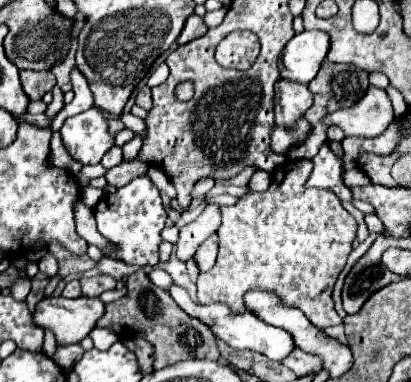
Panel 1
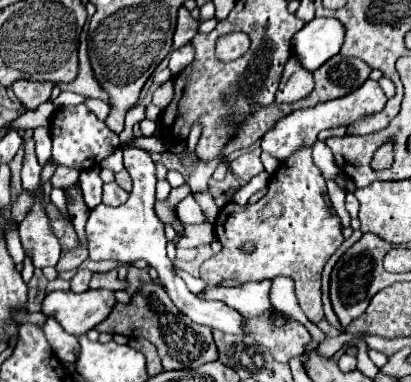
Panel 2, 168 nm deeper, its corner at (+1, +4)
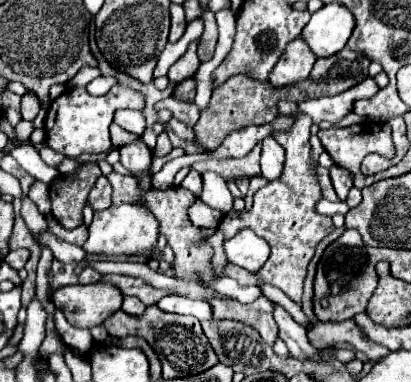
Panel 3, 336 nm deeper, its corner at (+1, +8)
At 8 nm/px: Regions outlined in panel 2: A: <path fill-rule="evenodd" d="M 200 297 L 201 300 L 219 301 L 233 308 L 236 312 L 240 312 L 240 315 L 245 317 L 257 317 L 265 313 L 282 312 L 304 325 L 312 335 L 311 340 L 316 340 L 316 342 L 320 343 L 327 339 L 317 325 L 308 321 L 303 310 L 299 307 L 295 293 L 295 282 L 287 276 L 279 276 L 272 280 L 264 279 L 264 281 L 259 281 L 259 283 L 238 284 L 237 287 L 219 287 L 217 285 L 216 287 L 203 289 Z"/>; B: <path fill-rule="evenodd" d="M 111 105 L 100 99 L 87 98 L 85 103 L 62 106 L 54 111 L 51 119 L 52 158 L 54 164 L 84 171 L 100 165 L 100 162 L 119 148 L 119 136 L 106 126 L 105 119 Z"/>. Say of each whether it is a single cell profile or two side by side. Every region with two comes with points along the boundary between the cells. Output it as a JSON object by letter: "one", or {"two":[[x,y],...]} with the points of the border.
{"A":{"two":[[272,280],[269,288],[269,303],[274,311]]},"B":{"two":[[85,103],[92,112],[104,121]]}}

